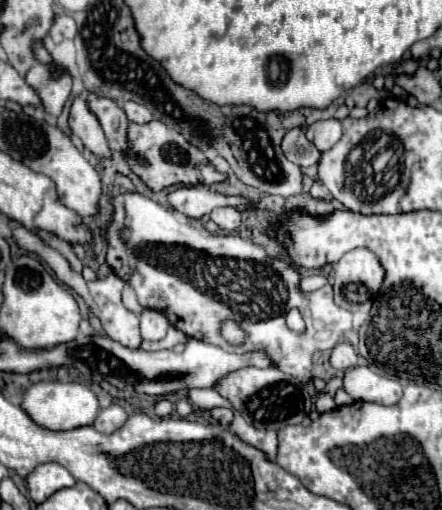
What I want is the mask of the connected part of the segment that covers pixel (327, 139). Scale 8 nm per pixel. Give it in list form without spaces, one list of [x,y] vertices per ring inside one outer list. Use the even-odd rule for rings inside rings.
[[[335,118],[315,122],[307,128],[307,140],[313,142],[315,148],[321,152],[335,146],[339,142],[339,138],[341,138],[341,122]]]

